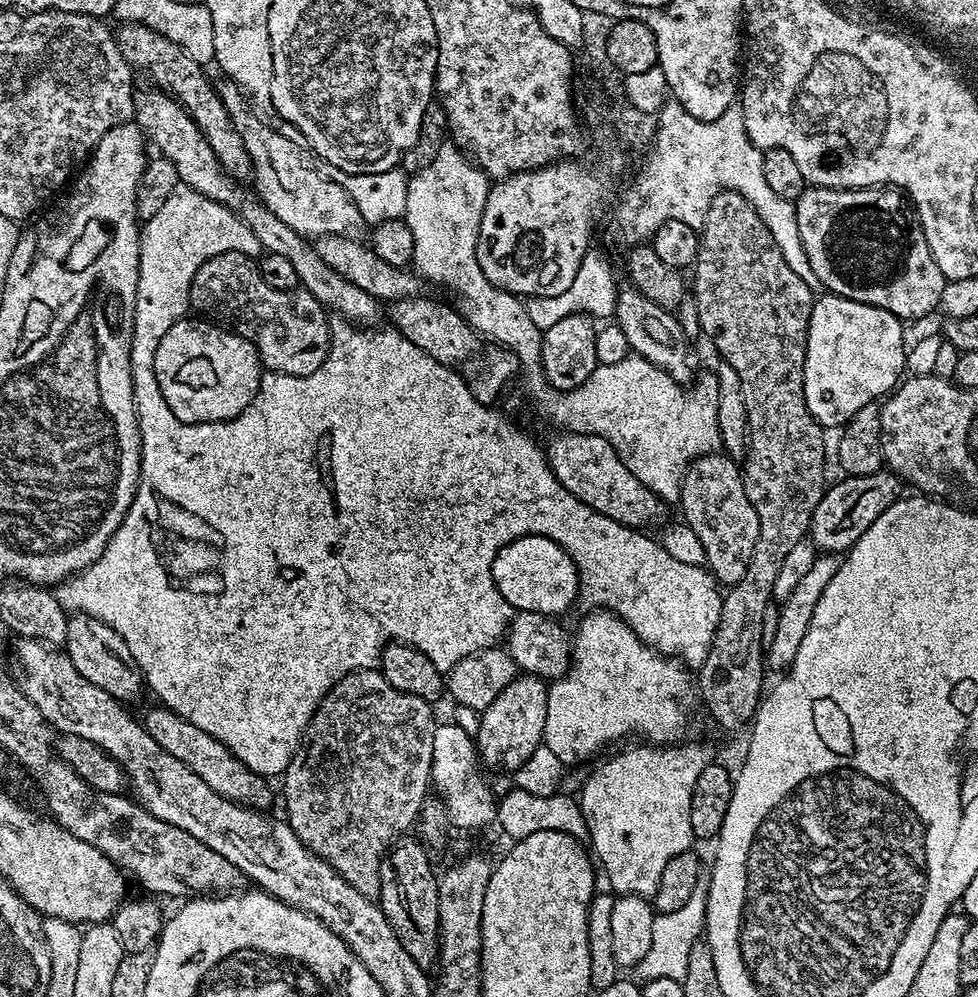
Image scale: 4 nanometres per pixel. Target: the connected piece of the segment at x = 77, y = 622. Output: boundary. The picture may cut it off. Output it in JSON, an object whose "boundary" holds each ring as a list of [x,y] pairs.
{"boundary":[[[85,612],[69,615],[65,647],[78,674],[95,686],[101,687],[115,700],[136,700],[140,696],[140,691],[145,691],[144,675],[136,665],[134,654],[130,654],[130,646],[126,646],[122,634],[118,634],[106,622],[88,616]]]}

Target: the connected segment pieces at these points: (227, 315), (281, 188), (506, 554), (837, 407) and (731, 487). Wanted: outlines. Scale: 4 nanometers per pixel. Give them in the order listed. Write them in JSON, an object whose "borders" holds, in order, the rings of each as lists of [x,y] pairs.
{"borders":[[[[227,252],[202,262],[202,266],[198,266],[198,270],[194,274],[188,302],[193,309],[197,308],[200,311],[197,313],[201,317],[246,338],[246,342],[250,342],[260,355],[261,365],[267,371],[278,372],[281,376],[309,376],[314,374],[314,370],[318,370],[318,366],[322,366],[322,362],[326,362],[332,334],[330,316],[324,305],[319,304],[305,288],[299,286],[291,288],[291,290],[274,290],[274,286],[269,286],[266,278],[262,278],[260,269],[251,256]]],[[[224,83],[226,84],[219,85],[218,91],[230,114],[234,130],[238,130],[252,163],[252,176],[254,181],[256,180],[255,191],[260,203],[265,204],[274,214],[278,214],[278,218],[282,218],[282,222],[286,222],[286,226],[290,226],[290,230],[297,232],[300,237],[341,236],[360,240],[363,232],[366,232],[364,219],[362,214],[358,214],[358,206],[354,206],[350,194],[346,194],[339,179],[331,180],[330,177],[315,172],[304,161],[303,154],[296,149],[296,144],[290,137],[275,132],[266,121],[259,120],[248,109],[249,97],[239,84]]],[[[523,536],[507,544],[494,558],[492,577],[502,598],[516,612],[537,612],[560,618],[578,600],[580,575],[570,554],[561,544],[545,536]]],[[[829,292],[813,301],[807,328],[803,394],[807,409],[821,427],[841,427],[862,406],[875,403],[893,391],[907,361],[903,328],[903,321],[881,307],[854,302]]],[[[727,454],[699,456],[684,472],[679,504],[684,511],[683,523],[698,534],[702,550],[706,550],[707,571],[724,586],[742,582],[742,574],[750,566],[750,554],[754,554],[754,542],[758,542],[758,514],[746,498],[741,465]]]]}

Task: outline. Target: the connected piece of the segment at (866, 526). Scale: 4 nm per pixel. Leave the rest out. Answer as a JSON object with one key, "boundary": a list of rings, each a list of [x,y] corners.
{"boundary":[[[881,470],[865,476],[844,476],[836,485],[825,487],[818,506],[812,511],[808,536],[813,548],[824,554],[844,554],[874,526],[874,522],[901,495],[902,481],[895,472]]]}

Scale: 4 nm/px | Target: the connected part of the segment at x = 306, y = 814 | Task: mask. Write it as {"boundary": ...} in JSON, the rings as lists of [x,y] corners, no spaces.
{"boundary":[[[362,668],[358,672],[351,672],[349,676],[344,676],[332,687],[322,698],[318,710],[312,715],[312,720],[306,726],[306,730],[300,739],[300,747],[297,748],[290,766],[284,771],[282,783],[284,783],[284,808],[288,811],[286,822],[298,834],[298,838],[310,849],[318,858],[322,858],[328,863],[336,873],[358,894],[369,898],[376,898],[380,895],[380,864],[384,861],[384,853],[392,847],[392,841],[401,834],[407,833],[408,828],[417,823],[420,818],[420,811],[424,809],[425,800],[430,796],[430,785],[432,782],[432,759],[434,758],[434,730],[436,729],[437,717],[432,717],[433,705],[429,701],[418,698],[414,694],[406,694],[402,690],[394,690],[390,682],[379,670]]]}

